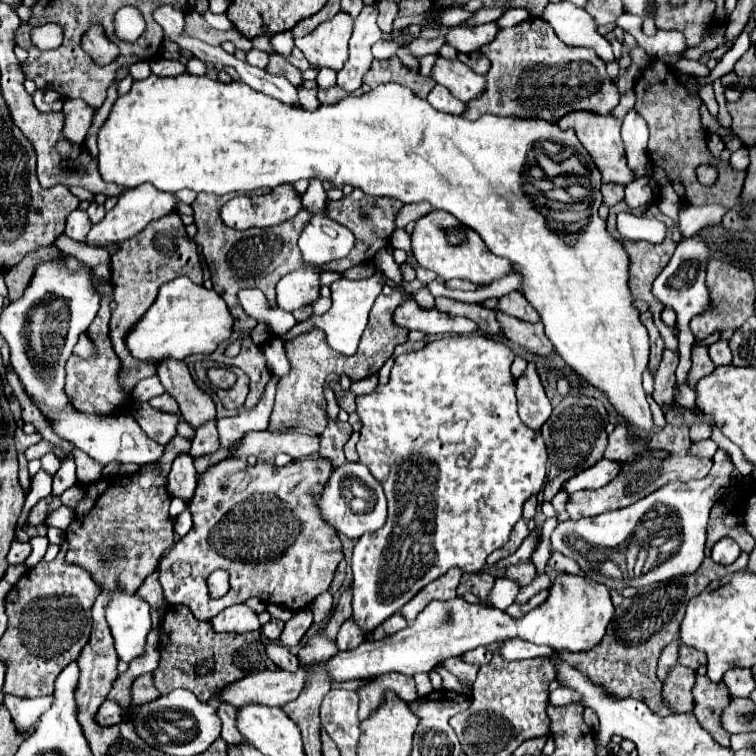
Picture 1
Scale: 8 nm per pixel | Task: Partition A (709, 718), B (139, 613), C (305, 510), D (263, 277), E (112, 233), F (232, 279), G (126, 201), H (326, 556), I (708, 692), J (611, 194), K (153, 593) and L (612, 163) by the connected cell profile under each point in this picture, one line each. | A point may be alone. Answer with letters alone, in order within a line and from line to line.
A I
B
C H
D F
E G
J
K
L

